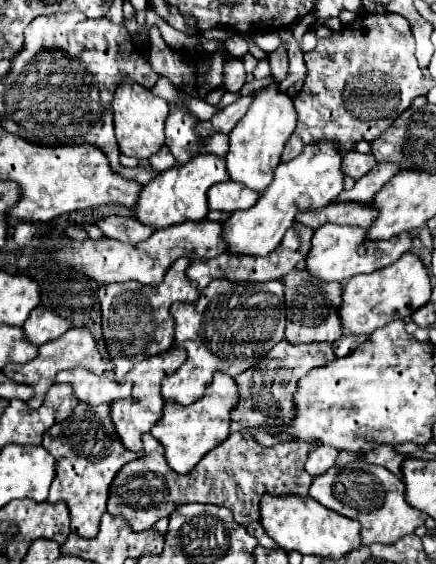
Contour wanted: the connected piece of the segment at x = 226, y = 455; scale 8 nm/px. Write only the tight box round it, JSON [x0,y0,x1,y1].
[107,430,313,532]

